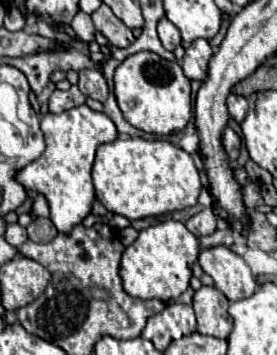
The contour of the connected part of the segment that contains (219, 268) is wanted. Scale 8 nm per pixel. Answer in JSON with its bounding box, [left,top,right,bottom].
[198,246,256,300]

